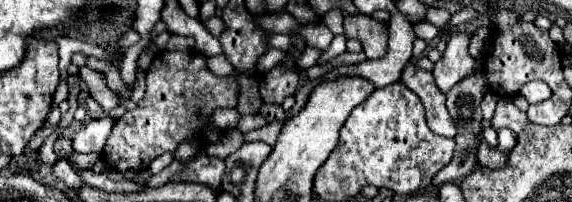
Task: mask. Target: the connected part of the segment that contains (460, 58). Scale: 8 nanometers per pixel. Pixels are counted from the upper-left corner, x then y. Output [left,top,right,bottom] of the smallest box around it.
[433,32,479,92]

